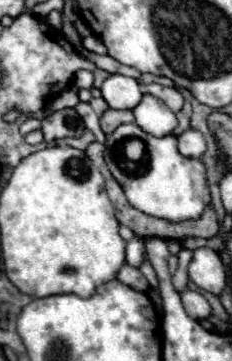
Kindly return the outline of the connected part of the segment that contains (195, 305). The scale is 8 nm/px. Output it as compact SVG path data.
M187 289L181 293L181 299L183 299L183 307L191 319L199 321L199 319L207 319L211 315L211 305L199 291Z

